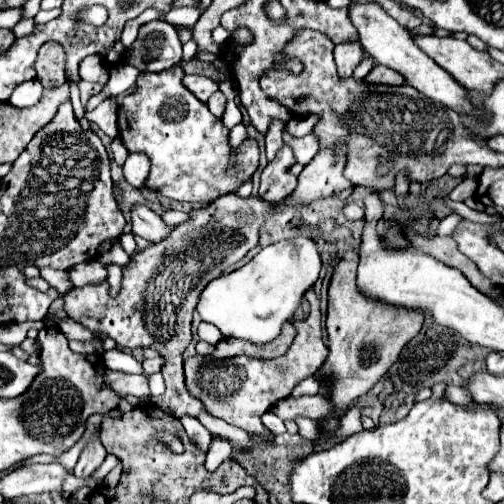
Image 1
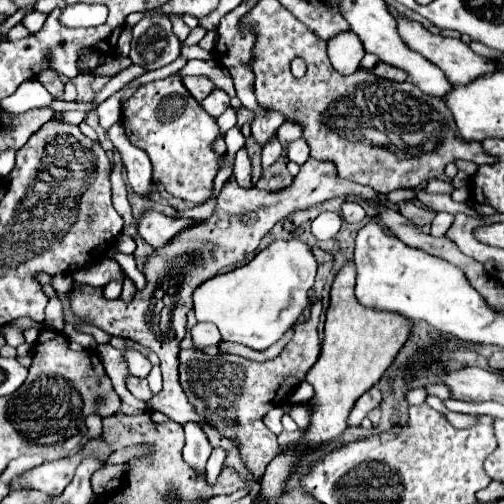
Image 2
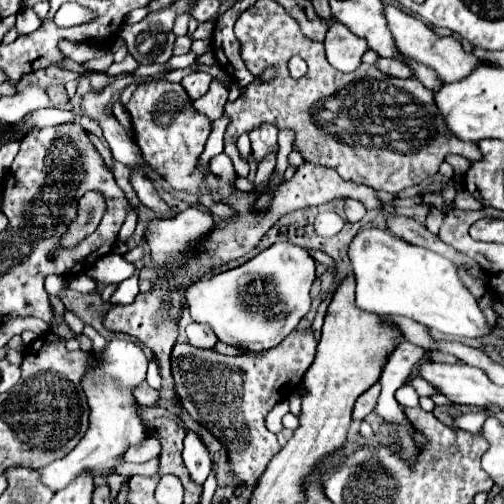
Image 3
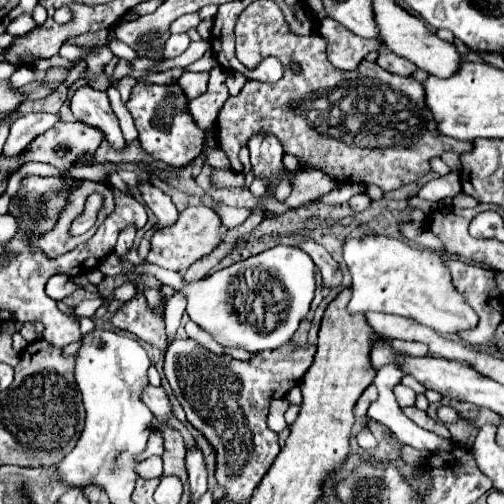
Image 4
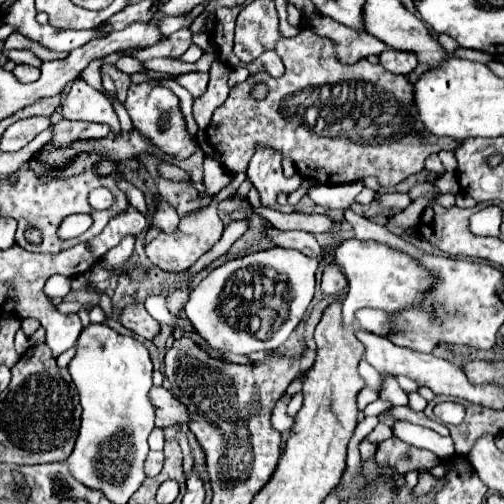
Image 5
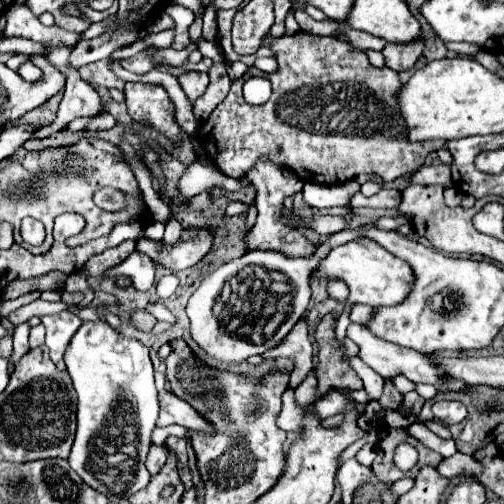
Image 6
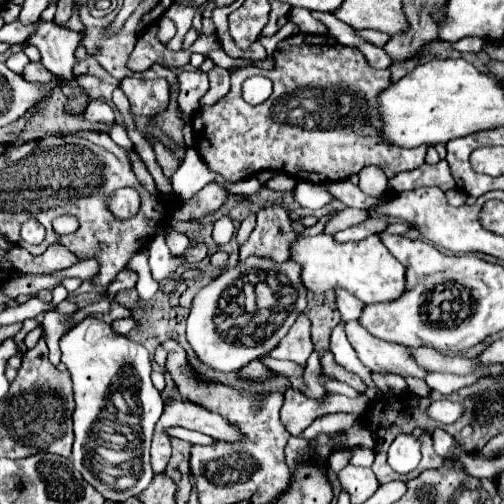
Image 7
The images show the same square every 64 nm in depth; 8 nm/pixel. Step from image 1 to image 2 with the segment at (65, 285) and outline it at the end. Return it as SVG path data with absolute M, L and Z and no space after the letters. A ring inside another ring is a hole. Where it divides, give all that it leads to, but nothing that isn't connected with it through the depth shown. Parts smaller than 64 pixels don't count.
M54 274L52 286L54 286L56 294L66 294L72 290L72 276L70 274Z

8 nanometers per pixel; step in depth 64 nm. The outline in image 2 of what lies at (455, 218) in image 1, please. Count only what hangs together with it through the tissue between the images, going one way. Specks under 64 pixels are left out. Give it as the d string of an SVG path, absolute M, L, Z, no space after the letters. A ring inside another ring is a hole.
M438 212L436 218L434 218L434 222L432 222L432 230L430 230L430 234L432 234L432 236L444 236L446 230L450 228L452 220L454 220L454 218L450 218L448 212Z

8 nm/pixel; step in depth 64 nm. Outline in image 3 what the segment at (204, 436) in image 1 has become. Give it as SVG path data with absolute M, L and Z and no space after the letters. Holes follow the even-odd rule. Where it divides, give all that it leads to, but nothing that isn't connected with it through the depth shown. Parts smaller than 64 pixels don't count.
M194 430L186 432L182 458L184 458L184 464L186 464L192 480L196 480L198 484L204 484L206 476L210 474L212 460L210 460L210 454L208 454L208 448L200 440L198 432L194 432Z

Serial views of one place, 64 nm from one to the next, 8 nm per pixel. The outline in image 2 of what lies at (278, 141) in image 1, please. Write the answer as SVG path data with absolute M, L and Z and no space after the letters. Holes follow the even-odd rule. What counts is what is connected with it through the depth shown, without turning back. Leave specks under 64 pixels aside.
M274 132L274 136L264 144L264 150L262 150L262 166L268 168L270 164L276 162L276 158L282 154L282 144Z

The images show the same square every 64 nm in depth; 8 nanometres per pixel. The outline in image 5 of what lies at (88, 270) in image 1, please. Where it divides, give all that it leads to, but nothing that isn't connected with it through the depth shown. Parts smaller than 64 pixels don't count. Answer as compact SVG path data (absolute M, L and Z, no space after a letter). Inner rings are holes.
M270 248L262 252L248 254L244 258L236 258L226 262L220 268L214 268L196 288L190 292L190 300L186 304L186 316L194 324L198 336L206 342L212 352L228 352L228 354L250 354L256 350L276 350L282 346L298 322L304 318L306 308L314 296L314 274L320 266L320 260L312 260L296 250L288 248Z

